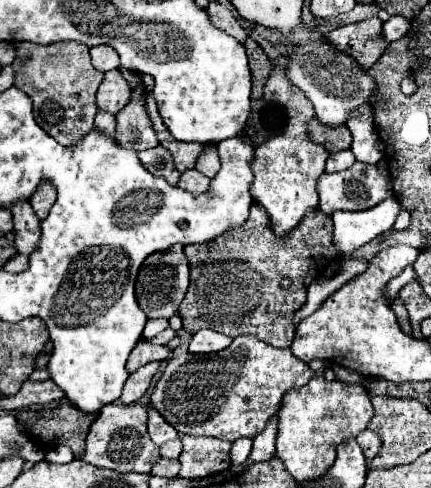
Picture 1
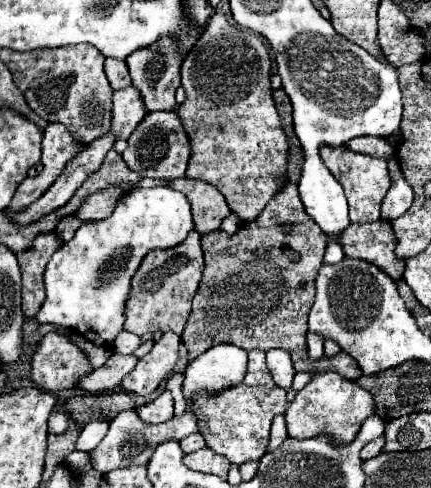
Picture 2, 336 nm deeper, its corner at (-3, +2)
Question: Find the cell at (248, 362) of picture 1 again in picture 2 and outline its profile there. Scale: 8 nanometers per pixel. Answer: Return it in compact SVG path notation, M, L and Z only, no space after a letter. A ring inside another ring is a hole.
M251 350L247 376L239 386L219 392L215 396L197 396L197 400L189 402L189 408L201 422L199 428L203 438L207 440L207 446L215 454L225 456L231 464L241 466L249 460L261 460L261 456L267 452L271 420L277 414L285 412L287 406L285 394L287 392L283 388L277 388L273 378L269 376L269 368L265 364L265 352Z

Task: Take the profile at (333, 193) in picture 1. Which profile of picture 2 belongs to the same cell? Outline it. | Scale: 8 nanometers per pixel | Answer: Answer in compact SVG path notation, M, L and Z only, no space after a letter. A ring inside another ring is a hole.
M325 144L321 146L321 160L345 190L345 196L349 200L351 222L361 224L361 222L379 220L381 202L383 202L383 198L391 186L391 178L387 172L387 160L365 156L365 154L355 154L355 152L349 152L345 146L329 148Z

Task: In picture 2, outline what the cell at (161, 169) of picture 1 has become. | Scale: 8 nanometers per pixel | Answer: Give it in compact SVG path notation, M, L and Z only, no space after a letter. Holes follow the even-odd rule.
M173 108L169 112L165 112L165 110L149 112L143 118L143 122L133 130L133 134L127 140L123 160L141 178L167 178L167 180L171 180L177 176L185 176L189 154L191 154L189 138L185 134L181 118L177 116L177 108Z

